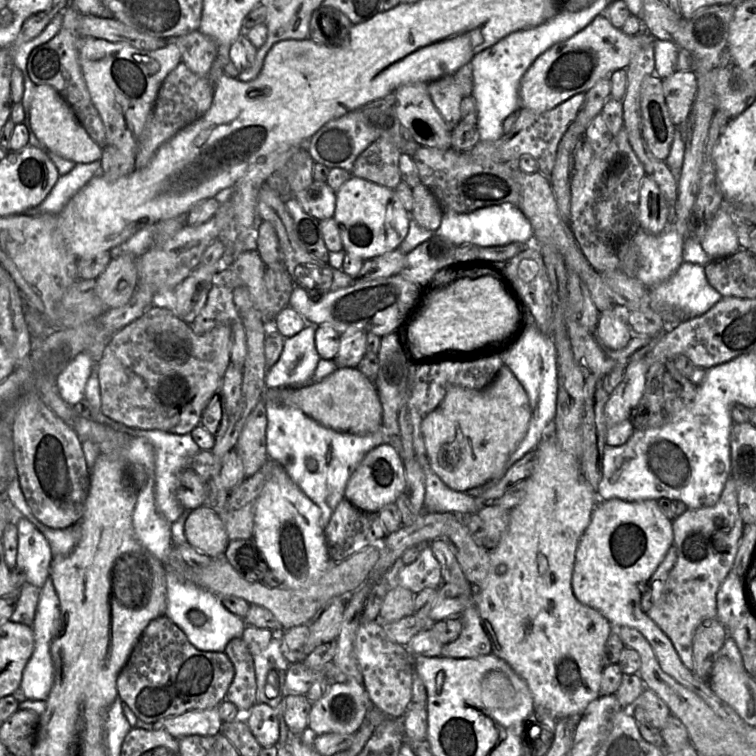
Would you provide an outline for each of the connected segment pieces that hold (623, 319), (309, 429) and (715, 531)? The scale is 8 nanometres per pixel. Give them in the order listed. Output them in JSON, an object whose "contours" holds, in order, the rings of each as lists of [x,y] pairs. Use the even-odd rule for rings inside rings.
{"contours":[[[[617,305],[599,315],[595,337],[606,349],[624,349],[633,336],[628,323],[628,310],[625,307]]],[[[265,399],[267,410],[267,455],[282,465],[297,486],[320,508],[320,522],[323,529],[328,525],[342,499],[348,480],[365,455],[373,448],[387,444],[386,430],[381,425],[373,433],[358,435],[333,430],[307,416],[302,410],[278,404]]],[[[730,471],[730,477],[725,483],[720,499],[714,506],[704,507],[700,509],[687,509],[682,515],[677,516],[676,519],[673,520],[674,546],[677,548],[677,561],[669,573],[668,579],[665,583],[665,586],[661,592],[659,599],[654,603],[654,605],[651,608],[648,609],[647,615],[667,635],[667,637],[672,642],[677,654],[679,655],[683,665],[692,673],[694,673],[693,638],[695,631],[703,621],[707,619],[717,618],[717,594],[721,584],[723,583],[727,575],[731,572],[731,569],[733,567],[738,546],[740,544],[740,540],[743,535],[743,525],[744,523],[740,516],[738,508],[736,482],[731,477],[731,471]]]]}

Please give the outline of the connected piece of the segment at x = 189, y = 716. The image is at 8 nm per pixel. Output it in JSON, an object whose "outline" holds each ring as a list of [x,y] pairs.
{"outline":[[[218,706],[205,710],[191,710],[162,719],[152,725],[137,721],[135,727],[165,730],[175,739],[190,735],[215,736],[221,731],[222,720]]]}

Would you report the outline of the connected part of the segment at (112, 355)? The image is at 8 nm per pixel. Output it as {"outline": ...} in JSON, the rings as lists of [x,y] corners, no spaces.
{"outline":[[[153,306],[113,335],[97,364],[102,413],[134,429],[190,434],[200,425],[202,413],[211,398],[221,391],[225,373],[231,364],[231,346],[231,325],[218,324],[213,330],[199,335],[191,324],[171,309]]]}

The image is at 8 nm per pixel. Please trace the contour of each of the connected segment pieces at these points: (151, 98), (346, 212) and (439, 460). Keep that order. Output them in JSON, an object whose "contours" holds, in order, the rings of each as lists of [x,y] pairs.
{"contours":[[[[87,36],[81,38],[79,61],[92,102],[105,127],[107,146],[114,146],[122,152],[136,154],[139,137],[151,115],[162,83],[178,64],[183,62],[178,46],[175,43],[167,43],[161,49],[146,51],[136,49],[126,43]]],[[[352,175],[336,193],[334,219],[339,228],[345,253],[366,261],[399,248],[408,234],[411,213],[405,209],[395,190]]],[[[503,365],[493,382],[482,390],[452,386],[440,405],[423,417],[421,432],[429,464],[452,490],[466,492],[496,476],[528,431],[532,411],[528,395],[512,371]]]]}

